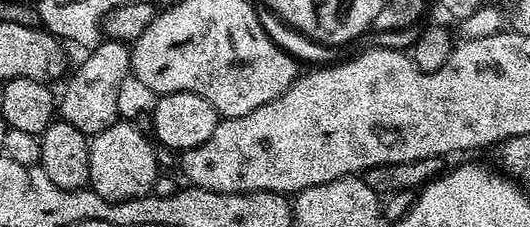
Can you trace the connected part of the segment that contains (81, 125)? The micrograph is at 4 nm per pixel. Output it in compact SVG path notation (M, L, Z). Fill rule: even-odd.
M108 39L85 55L88 56L81 61L80 68L73 75L71 72L63 84L65 85L64 95L62 91L62 98L58 103L58 115L63 122L74 125L74 129L91 137L117 122L118 91L123 79L130 75L132 53L129 44L120 43L116 39Z

